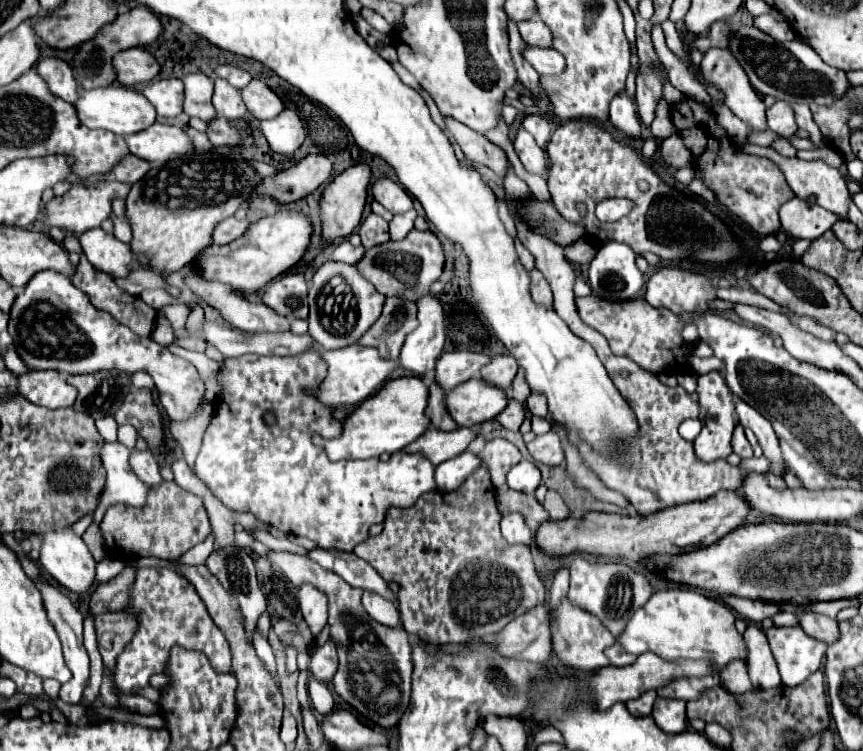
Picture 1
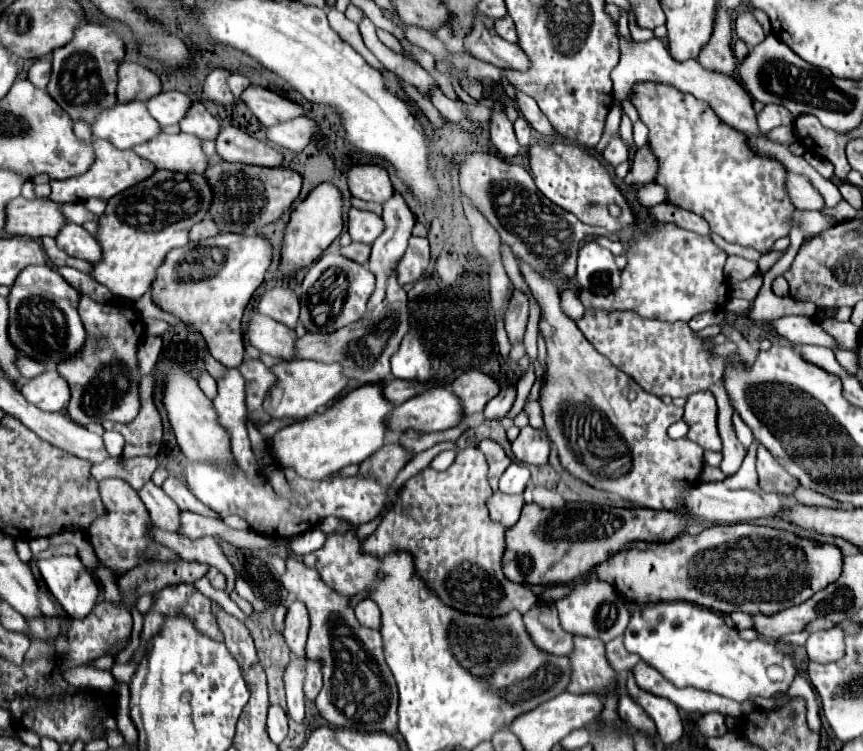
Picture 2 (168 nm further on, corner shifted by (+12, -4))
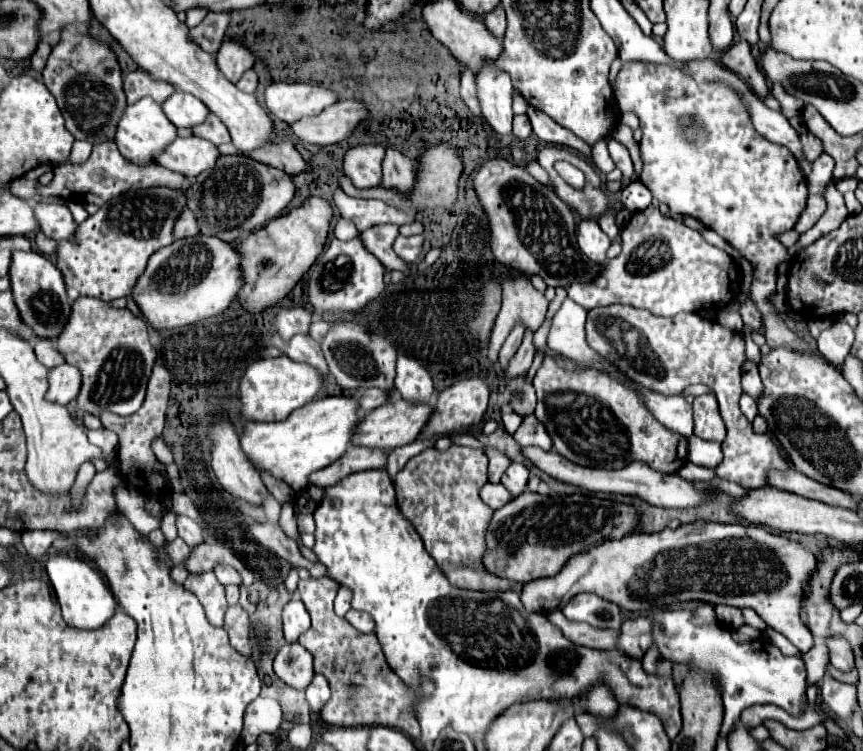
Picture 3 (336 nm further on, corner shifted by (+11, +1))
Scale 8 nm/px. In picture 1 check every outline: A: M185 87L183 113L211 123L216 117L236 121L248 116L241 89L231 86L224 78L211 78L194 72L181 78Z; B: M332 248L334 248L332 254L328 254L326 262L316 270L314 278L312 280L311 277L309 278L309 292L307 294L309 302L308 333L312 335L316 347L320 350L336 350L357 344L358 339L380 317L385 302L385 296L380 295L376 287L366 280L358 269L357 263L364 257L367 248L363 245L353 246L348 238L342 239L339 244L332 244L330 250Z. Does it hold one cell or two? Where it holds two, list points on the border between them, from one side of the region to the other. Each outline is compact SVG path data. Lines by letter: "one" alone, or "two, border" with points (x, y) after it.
A: two, border (213, 78), (211, 103), (217, 116)
B: two, border (327, 258), (342, 260), (356, 264)

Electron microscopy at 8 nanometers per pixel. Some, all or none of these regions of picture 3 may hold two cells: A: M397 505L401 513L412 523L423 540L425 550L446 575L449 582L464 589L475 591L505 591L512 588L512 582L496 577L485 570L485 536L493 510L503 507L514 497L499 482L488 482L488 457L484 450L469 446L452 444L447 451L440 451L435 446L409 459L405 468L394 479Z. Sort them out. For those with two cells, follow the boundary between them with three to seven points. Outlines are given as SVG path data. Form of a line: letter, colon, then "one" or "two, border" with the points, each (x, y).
A: two, border (488, 482), (479, 490), (478, 494), (493, 509)

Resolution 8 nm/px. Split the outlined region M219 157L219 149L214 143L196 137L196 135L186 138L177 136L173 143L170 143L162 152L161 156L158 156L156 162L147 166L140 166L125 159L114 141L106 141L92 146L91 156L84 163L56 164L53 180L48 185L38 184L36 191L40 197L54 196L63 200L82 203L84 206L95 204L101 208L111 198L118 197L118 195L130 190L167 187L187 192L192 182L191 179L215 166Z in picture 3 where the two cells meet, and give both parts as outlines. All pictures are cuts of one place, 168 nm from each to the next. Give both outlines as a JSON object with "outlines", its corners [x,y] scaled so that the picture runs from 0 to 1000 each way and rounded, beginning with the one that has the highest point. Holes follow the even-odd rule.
{"outlines":[[[[227,180],[205,181],[183,208],[181,217],[222,238],[249,221],[254,209],[254,198],[248,190]]],[[[123,188],[121,190],[107,194],[105,208],[97,217],[83,218],[73,217],[63,221],[61,240],[56,246],[46,246],[42,249],[44,261],[68,262],[73,266],[114,273],[116,277],[131,262],[149,256],[151,253],[160,254],[177,249],[194,249],[206,254],[217,256],[222,240],[205,230],[199,225],[194,225],[181,216],[170,221],[162,221],[152,217],[145,212],[137,200],[132,188]]]]}

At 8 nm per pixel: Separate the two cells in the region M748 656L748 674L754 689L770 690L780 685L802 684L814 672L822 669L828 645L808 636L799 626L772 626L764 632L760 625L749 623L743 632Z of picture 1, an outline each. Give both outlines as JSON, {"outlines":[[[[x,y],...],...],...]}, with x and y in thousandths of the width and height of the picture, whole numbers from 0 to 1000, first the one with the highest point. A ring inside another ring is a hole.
{"outlines":[[[[868,830],[861,850],[866,859],[867,897],[873,916],[892,919],[906,912],[899,877],[881,832]]],[[[927,832],[895,834],[888,839],[886,847],[889,847],[893,868],[899,877],[907,913],[920,915],[929,911],[936,900],[952,891],[959,859],[936,847]]]]}

